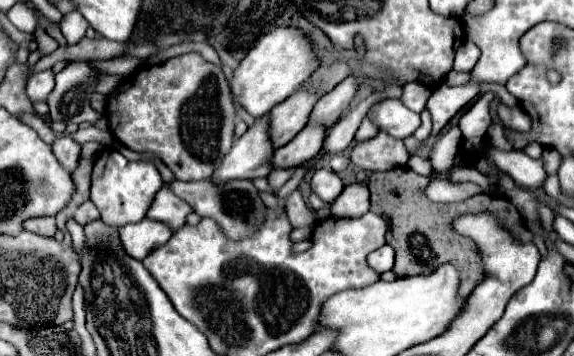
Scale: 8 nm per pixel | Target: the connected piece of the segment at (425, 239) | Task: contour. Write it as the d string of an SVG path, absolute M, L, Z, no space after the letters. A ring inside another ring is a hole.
M397 166L387 172L373 172L367 180L367 186L371 190L371 210L389 218L387 242L395 248L393 270L399 276L431 274L441 264L451 262L459 268L461 274L461 296L469 296L471 290L485 276L483 260L477 244L471 238L453 232L453 218L473 212L491 212L499 220L499 224L503 224L509 230L509 234L519 242L533 242L533 232L523 224L519 210L505 196L477 194L461 204L435 204L425 196L425 188L429 186L429 182L431 182L429 178L415 174L407 166ZM385 202L403 202L403 204L385 204Z

